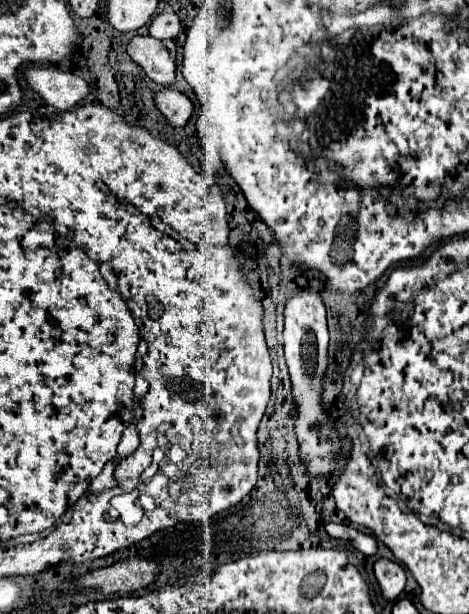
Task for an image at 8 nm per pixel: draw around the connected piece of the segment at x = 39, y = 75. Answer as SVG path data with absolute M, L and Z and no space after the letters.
M28 68L24 76L30 86L58 110L70 110L90 94L84 78L58 68Z

